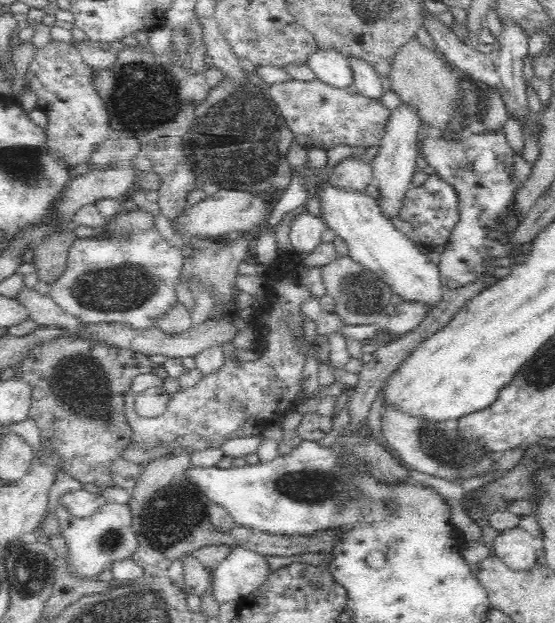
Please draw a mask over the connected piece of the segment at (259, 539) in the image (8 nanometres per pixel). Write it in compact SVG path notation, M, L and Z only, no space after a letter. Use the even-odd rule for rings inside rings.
M191 440L172 445L166 456L153 460L144 468L133 494L130 494L128 506L132 513L132 528L139 542L139 548L130 558L135 561L135 564L144 568L145 577L167 577L167 570L173 560L211 545L228 545L231 548L243 546L265 556L332 552L335 544L340 540L340 534L331 530L317 531L315 536L314 534L311 536L276 536L240 526L235 526L225 533L215 530L208 514L213 503L185 475L185 472L193 466L191 460L193 447Z

